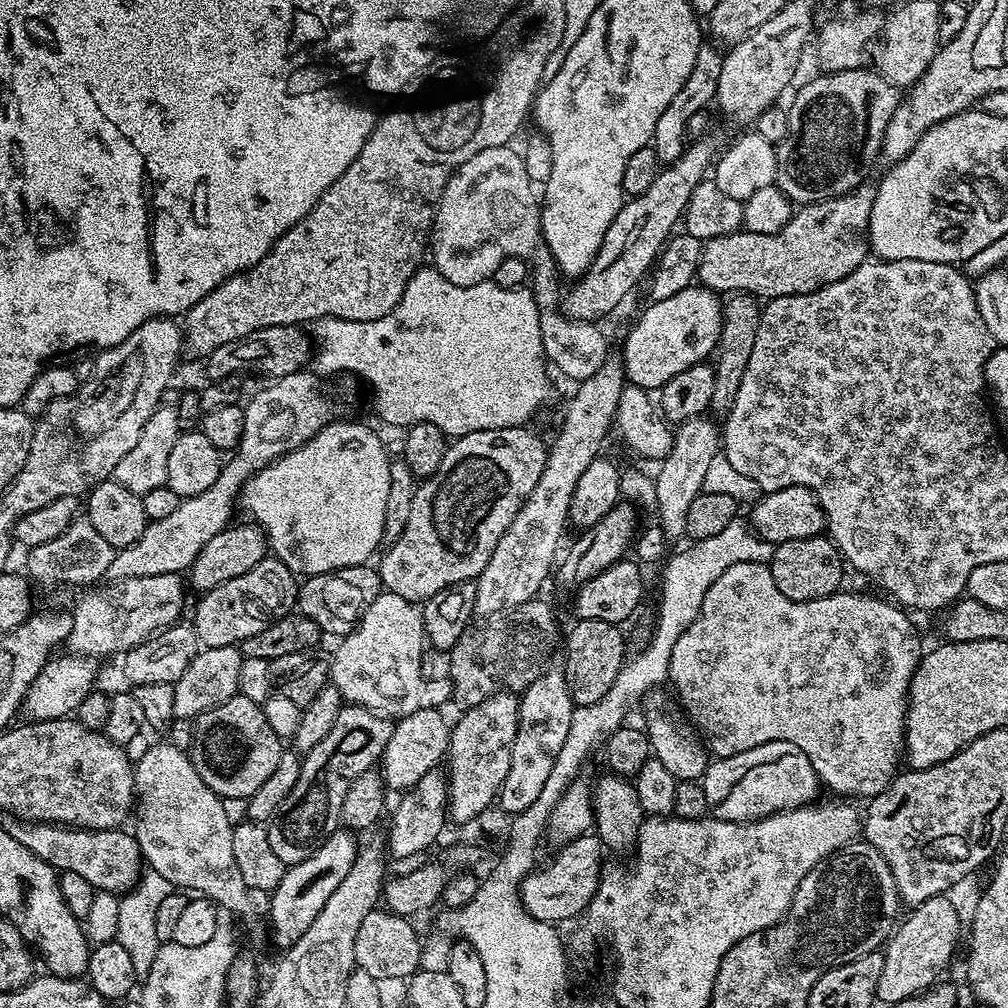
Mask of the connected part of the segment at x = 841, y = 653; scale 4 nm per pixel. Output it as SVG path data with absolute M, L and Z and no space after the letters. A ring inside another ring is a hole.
M738 562L738 566L730 566L710 590L706 590L706 598L702 598L702 610L698 618L674 642L674 654L670 654L668 680L676 687L675 699L683 713L688 717L693 728L700 733L705 748L713 757L738 754L742 750L754 750L754 746L762 746L762 742L794 742L820 775L821 785L828 788L829 793L842 798L864 796L871 798L886 790L886 786L898 775L902 764L904 750L904 716L908 712L908 687L912 681L914 670L920 664L922 647L920 636L912 625L912 620L905 609L897 606L891 599L879 600L876 596L863 596L860 592L841 590L826 598L818 598L810 602L793 602L774 586L772 569L767 563Z

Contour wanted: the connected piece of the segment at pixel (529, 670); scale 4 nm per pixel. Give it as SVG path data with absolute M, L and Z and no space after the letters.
M544 598L531 600L513 608L511 612L485 619L477 628L467 627L446 656L446 676L452 681L451 703L457 704L457 709L460 710L473 708L478 706L478 702L486 702L486 698L519 680L521 689L528 688L530 682L537 680L540 673L548 667L553 659L552 651L555 648L557 651L561 636L562 628L560 632L556 625L556 612Z

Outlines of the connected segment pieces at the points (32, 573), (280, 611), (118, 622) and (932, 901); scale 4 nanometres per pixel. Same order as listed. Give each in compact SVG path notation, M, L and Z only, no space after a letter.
M80 518L73 521L58 538L43 543L27 551L27 575L35 582L42 584L88 584L90 586L101 581L116 557L116 549L110 542L99 534L94 526L90 526L87 519Z
M266 558L239 578L230 578L222 586L203 593L196 604L194 627L196 637L204 648L221 648L231 644L240 646L246 638L254 638L258 630L266 630L296 608L298 577L281 560Z
M175 572L113 580L85 591L88 593L70 612L72 629L66 641L67 647L72 647L69 649L73 653L89 658L129 652L183 617L180 615L184 612L184 584L186 588L185 577Z
M947 895L935 896L915 905L909 911L912 913L909 914L908 921L906 916L903 923L893 931L883 949L882 978L878 978L876 999L881 1005L884 1003L894 1006L919 992L927 992L941 979L940 971L951 960L956 943L959 940L961 943L962 940L960 916L948 899Z

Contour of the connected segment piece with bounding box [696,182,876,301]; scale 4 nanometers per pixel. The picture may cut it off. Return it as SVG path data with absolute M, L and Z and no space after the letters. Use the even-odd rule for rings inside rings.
M862 182L853 192L829 200L814 200L797 207L792 217L774 234L741 230L722 238L703 241L696 280L717 294L751 292L765 301L816 292L846 278L869 255L868 223L876 189Z

